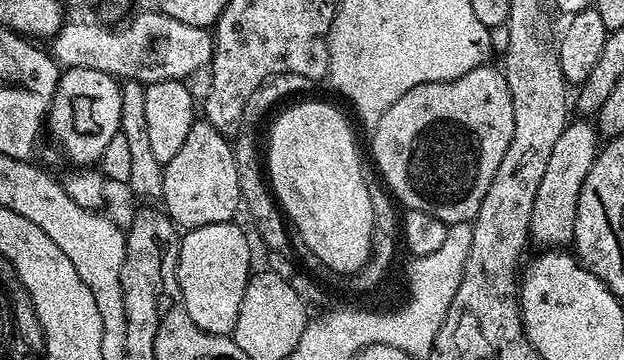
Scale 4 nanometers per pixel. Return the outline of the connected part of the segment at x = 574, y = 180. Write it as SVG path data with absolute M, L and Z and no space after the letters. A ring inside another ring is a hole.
M587 119L577 120L561 131L561 139L557 139L553 152L549 154L549 164L545 167L545 176L541 179L541 187L537 189L537 199L533 203L531 237L539 240L543 247L567 247L574 242L577 199L581 195L585 175L589 175L601 145L596 126Z

